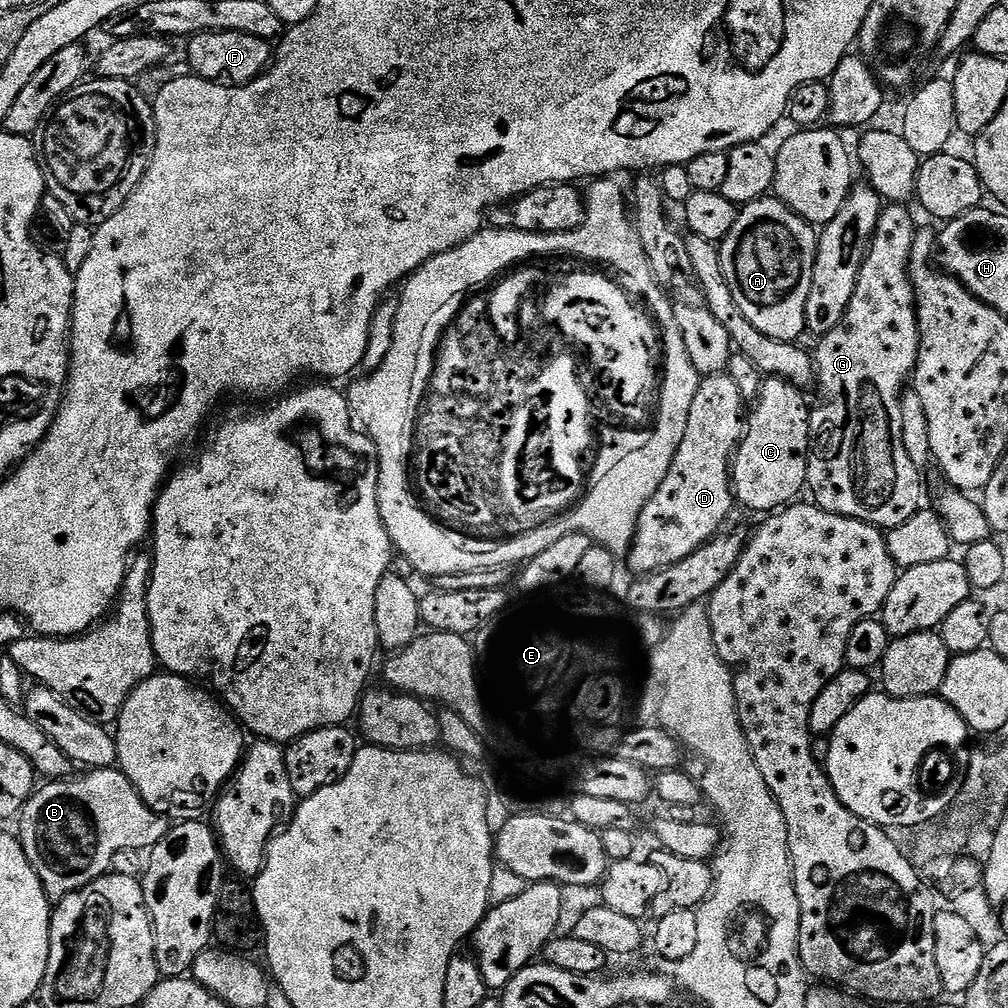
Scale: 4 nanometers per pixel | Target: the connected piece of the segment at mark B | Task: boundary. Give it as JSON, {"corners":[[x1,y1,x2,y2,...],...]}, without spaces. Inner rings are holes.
{"corners":[[119,767,93,768,85,771,84,776,73,774,45,783,37,787,28,803,24,805,19,817,20,832,18,839,24,846,24,853,29,856,44,887,44,893,49,901,65,900,71,892,82,890,90,882,109,875,113,871,112,863,119,852,140,852,151,850,155,844,166,838,170,827,169,817,154,810,149,801,130,782,127,771],[88,816,92,819,92,828,96,831,96,841,88,852]]}

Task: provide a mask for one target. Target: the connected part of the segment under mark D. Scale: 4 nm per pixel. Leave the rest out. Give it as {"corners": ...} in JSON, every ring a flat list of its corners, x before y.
{"corners":[[727,374,703,377,690,405,690,419,682,446,674,454,674,462,662,478,658,490,646,502,638,518,636,537,626,553,633,573,657,572,674,562,682,562,694,550,708,543,725,527,724,519,732,512,734,493,730,465,744,438,746,397,738,390,738,382]]}

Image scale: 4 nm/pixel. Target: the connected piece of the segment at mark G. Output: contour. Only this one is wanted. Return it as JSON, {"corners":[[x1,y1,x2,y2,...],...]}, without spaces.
{"corners":[[889,203,887,207,883,209,878,218,878,226,876,232,872,235,872,244,868,248,866,258,862,262,862,270,858,274,858,286,854,286,854,298,850,298,850,306,846,310,846,314,842,318,842,322,838,322,838,326,834,326,834,330,830,330,826,335,820,337,820,345,814,353,814,376,818,381,820,380,820,405,813,407,810,412,810,419,812,421,812,439,810,441,810,447,808,450,808,483,807,487,812,488,811,499,814,501,816,507,826,510,827,512,833,512,839,516,849,516,855,520,861,520,867,524,872,524,878,529,887,530,894,526,902,526,902,522,906,522,906,518,910,518,915,512,921,511,922,504,920,504,920,476,922,476,921,469,914,466,914,462,910,462,910,454,906,454,906,446,902,443,902,406,900,405,900,397,905,391,906,385,909,383,910,377,916,370,916,363,918,362,918,350,920,349,920,331,918,330,918,318,916,317,916,291,912,289,912,278,908,272,908,263,910,262,910,250,914,246,914,238,918,231,918,224,912,221,912,216,907,212,907,207,904,204]]}

